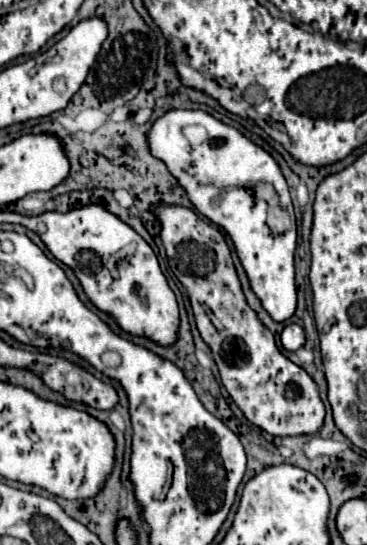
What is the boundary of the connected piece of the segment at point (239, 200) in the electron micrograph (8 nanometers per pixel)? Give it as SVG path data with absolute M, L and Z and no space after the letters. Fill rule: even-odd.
M172 109L166 115L162 115L150 129L148 133L148 143L150 143L150 151L154 157L162 159L168 167L168 171L178 179L178 183L184 187L190 203L212 223L216 223L218 227L222 227L228 237L234 243L236 255L250 279L250 287L252 291L258 295L258 299L262 301L264 309L272 315L274 321L286 321L294 315L296 311L296 285L295 285L295 260L294 254L297 247L297 231L296 218L292 205L289 188L286 185L286 179L282 177L282 171L278 167L278 163L272 159L272 155L268 155L264 149L260 149L258 145L254 145L250 139L246 139L238 129L224 125L222 121L214 119L212 115L204 113L204 111L186 111L186 109ZM186 125L204 125L206 129L206 139L198 145L190 143L184 135L184 127ZM258 181L266 181L272 183L272 187L276 189L278 197L282 199L280 203L288 211L291 218L291 230L284 235L274 235L272 229L266 223L266 209L268 205L260 203L254 199L252 191L246 189L246 183L258 183Z

